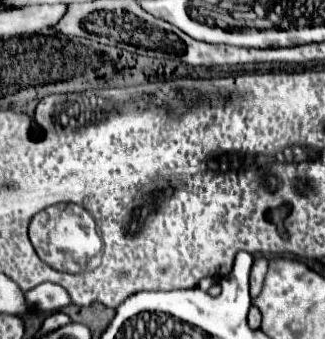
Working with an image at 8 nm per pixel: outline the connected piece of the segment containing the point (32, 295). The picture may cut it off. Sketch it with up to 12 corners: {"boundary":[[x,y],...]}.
{"boundary":[[41,283],[25,293],[35,311],[59,311],[69,305],[67,291]]}

